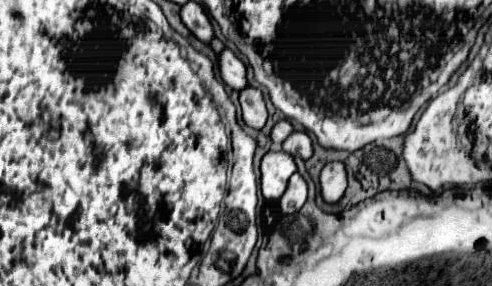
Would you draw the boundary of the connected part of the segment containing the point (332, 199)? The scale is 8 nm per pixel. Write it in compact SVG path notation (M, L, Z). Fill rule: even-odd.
M339 161L327 163L321 171L321 195L325 203L337 203L347 189L347 171Z

